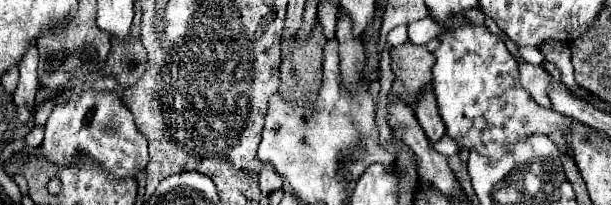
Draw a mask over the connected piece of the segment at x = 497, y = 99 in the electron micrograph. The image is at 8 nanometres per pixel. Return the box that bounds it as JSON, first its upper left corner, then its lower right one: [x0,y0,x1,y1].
[432,25,594,159]

